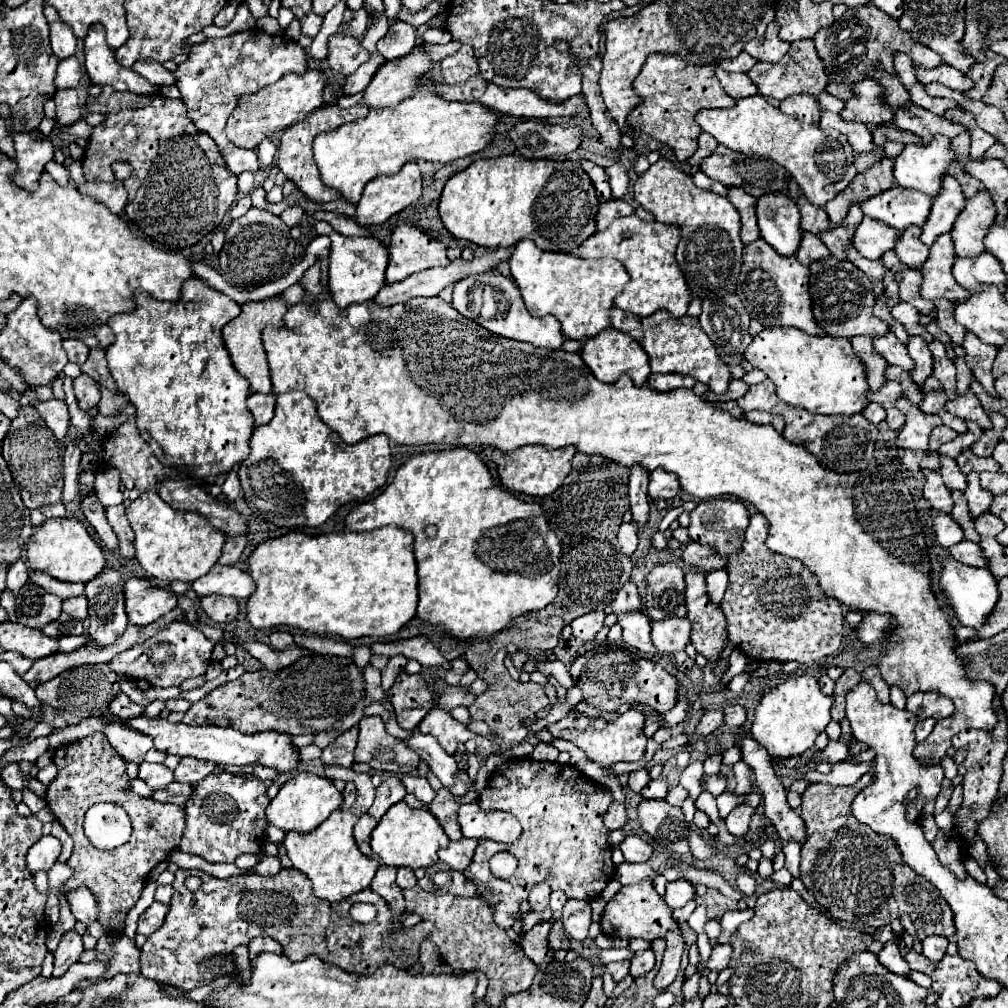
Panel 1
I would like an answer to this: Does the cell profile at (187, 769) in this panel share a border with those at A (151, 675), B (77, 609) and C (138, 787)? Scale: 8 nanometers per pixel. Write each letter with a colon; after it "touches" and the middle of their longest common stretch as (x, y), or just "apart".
A: apart
B: apart
C: apart

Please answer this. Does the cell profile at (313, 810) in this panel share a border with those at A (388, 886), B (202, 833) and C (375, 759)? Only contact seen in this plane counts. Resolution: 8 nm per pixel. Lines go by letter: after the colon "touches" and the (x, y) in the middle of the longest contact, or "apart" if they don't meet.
A: apart
B: touches (265, 810)
C: apart

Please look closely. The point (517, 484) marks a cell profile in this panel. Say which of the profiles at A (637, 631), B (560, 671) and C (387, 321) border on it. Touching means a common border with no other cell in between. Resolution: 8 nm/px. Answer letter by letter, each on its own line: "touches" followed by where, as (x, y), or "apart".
A: apart
B: apart
C: touches (544, 447)

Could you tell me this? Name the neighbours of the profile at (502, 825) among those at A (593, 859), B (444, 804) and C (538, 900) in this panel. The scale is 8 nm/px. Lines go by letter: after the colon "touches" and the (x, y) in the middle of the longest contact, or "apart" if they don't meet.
A: touches (501, 811)
B: touches (457, 816)
C: apart

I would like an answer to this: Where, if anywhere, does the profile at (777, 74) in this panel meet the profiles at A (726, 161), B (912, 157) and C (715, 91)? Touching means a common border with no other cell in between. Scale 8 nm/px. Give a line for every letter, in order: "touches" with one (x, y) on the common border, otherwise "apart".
A: apart
B: apart
C: apart

